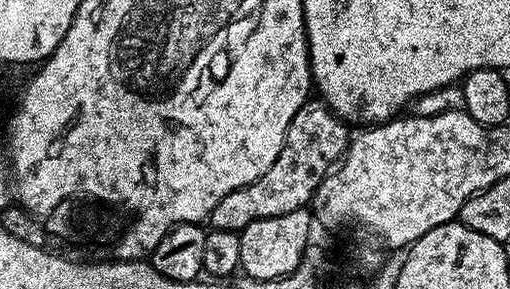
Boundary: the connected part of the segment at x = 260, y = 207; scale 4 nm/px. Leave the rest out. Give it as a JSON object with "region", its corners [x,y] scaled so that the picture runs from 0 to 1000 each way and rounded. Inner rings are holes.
{"region":[[[625,339],[606,343],[576,394],[576,422],[561,450],[561,491],[553,533],[537,547],[537,574],[480,651],[459,671],[443,671],[427,713],[420,713],[412,751],[416,789],[473,803],[484,775],[514,754],[545,754],[545,740],[569,740],[569,727],[604,720],[624,644],[645,595],[659,578],[682,522],[686,443],[676,419],[665,415]],[[684,453],[684,457],[682,457]]]}

